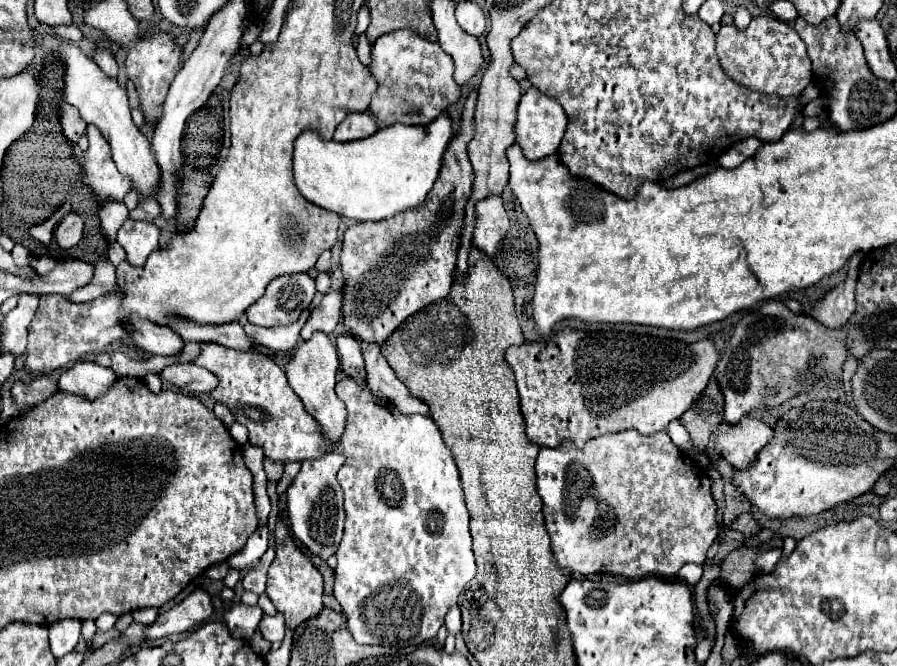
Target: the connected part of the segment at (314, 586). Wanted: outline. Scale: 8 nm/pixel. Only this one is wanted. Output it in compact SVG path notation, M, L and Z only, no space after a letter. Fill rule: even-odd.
M278 517L276 521L276 557L268 569L268 585L266 585L266 595L272 599L276 609L286 617L288 627L298 627L302 621L314 617L320 613L322 605L322 575L318 569L312 565L312 561L296 547L286 523Z

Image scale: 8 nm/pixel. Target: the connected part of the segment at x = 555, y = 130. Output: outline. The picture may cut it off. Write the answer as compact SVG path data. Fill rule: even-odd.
M530 87L520 99L518 119L516 119L516 127L514 127L514 135L516 135L514 143L522 149L524 157L528 161L538 161L542 157L554 155L560 147L564 131L566 131L566 113L558 105L558 101L542 95L540 91L536 91L536 87Z

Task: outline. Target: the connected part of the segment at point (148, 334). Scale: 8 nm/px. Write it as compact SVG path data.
M140 319L140 323L124 325L128 337L152 355L178 355L184 347L184 341L178 333L174 333L166 325L156 325L148 319Z

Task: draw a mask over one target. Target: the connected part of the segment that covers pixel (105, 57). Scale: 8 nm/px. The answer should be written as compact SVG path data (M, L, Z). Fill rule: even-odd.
M96 51L94 61L98 63L98 67L100 67L108 77L112 77L112 79L118 77L118 65L116 65L114 57L112 57L108 51Z

